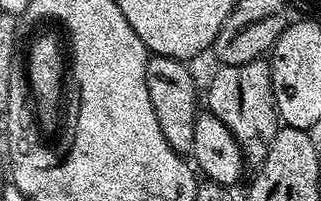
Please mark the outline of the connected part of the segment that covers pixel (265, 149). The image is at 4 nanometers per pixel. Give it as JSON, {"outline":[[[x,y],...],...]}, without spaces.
{"outline":[[[260,58],[244,65],[220,66],[211,87],[206,89],[205,104],[213,115],[229,126],[229,134],[233,134],[237,146],[243,151],[244,161],[251,166],[263,164],[281,126],[275,111],[270,63]]]}

